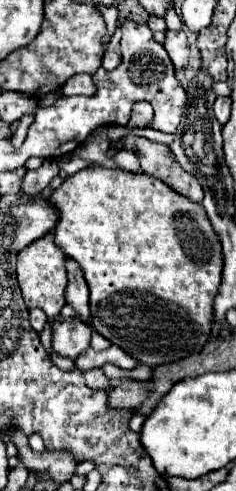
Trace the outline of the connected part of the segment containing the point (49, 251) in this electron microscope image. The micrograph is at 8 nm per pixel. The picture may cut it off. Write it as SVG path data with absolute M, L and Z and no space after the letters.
M52 233L40 237L38 241L30 243L26 249L18 253L18 265L16 265L16 279L24 297L24 303L28 309L40 307L48 319L56 319L60 315L60 309L66 305L64 291L66 291L66 269L64 269L66 255L56 247Z

